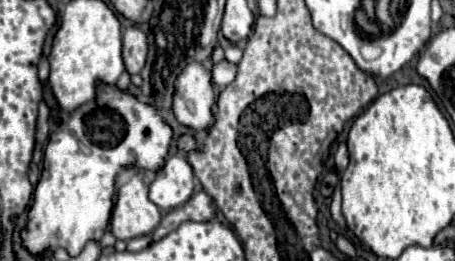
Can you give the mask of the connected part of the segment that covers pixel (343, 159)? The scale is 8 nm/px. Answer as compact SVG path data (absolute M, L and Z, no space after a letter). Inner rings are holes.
M341 142L341 144L339 144L339 148L337 148L337 152L335 152L335 166L337 166L337 172L341 174L341 172L347 168L347 164L349 164L347 144L345 144L345 142Z

